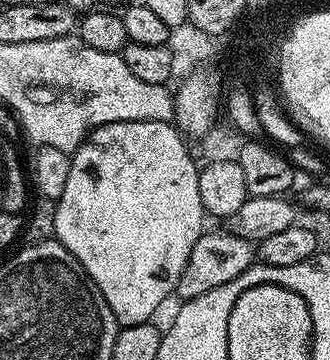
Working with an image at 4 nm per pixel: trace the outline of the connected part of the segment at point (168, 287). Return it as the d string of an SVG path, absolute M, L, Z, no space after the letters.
M109 122L100 128L94 128L83 145L71 156L69 178L65 181L65 190L61 190L61 198L55 201L56 220L54 239L81 262L81 266L89 274L89 278L101 290L105 302L109 302L109 310L113 310L115 321L128 328L134 324L146 324L151 316L178 289L179 279L189 262L189 254L193 254L193 246L197 246L199 237L205 231L205 213L201 206L201 190L199 189L200 165L195 164L191 152L187 149L188 141L181 135L174 123L165 122Z

